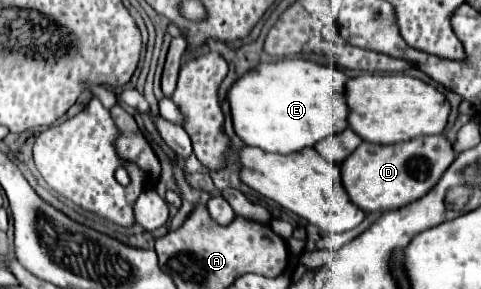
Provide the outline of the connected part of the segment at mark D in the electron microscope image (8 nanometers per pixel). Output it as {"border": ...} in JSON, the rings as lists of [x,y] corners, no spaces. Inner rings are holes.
{"border":[[[444,135],[418,137],[396,145],[362,141],[362,145],[342,163],[342,181],[352,203],[366,213],[382,213],[418,201],[440,181],[454,159],[456,151]]]}

